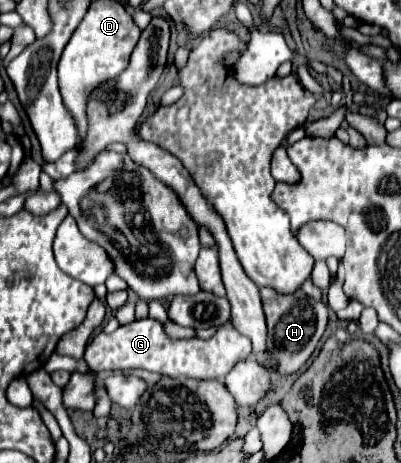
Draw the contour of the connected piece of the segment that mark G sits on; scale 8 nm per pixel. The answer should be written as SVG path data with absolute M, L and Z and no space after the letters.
M153 318L135 320L131 324L119 326L113 334L97 334L85 348L85 360L95 370L131 370L143 368L163 376L183 376L199 380L223 380L225 374L251 354L251 340L241 336L231 324L225 324L209 340L189 338L189 340L169 340L163 334L163 324Z

